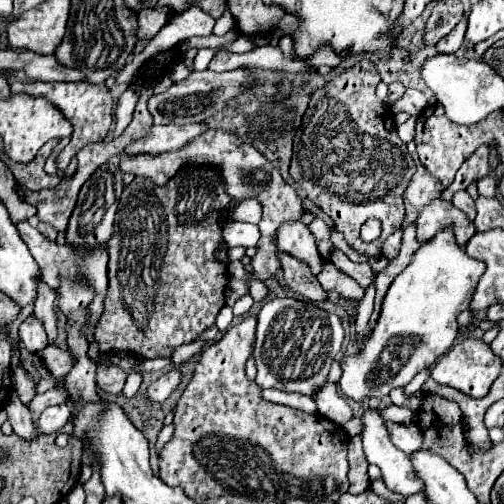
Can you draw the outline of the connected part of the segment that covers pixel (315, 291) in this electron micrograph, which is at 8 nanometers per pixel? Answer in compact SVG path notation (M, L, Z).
M279 252L279 260L283 264L283 278L293 292L305 296L307 300L325 300L325 290L321 288L317 278L311 276L307 264L303 266L303 262L293 262L289 254L281 254L281 252Z

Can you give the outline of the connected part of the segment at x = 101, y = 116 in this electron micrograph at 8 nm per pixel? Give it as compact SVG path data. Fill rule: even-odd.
M5 70L1 74L7 78L11 92L23 92L29 96L45 98L47 102L57 106L57 110L61 110L61 114L65 114L65 118L73 124L71 142L57 156L57 170L65 170L67 164L71 162L71 158L83 146L87 146L89 142L101 142L103 136L107 136L107 132L111 128L111 118L113 118L113 96L103 84L91 84L91 82L69 82L69 84L67 82L21 82L15 76L11 76L11 70Z

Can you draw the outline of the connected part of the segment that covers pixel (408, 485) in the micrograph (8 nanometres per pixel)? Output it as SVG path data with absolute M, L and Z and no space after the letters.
M367 410L363 414L363 424L365 424L365 430L361 432L363 450L367 454L367 460L381 468L385 486L391 492L403 496L411 496L419 492L425 494L425 482L417 478L411 458L391 444L381 414L377 410Z

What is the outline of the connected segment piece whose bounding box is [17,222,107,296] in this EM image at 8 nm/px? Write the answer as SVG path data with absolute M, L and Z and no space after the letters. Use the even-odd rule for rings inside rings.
M19 222L17 224L19 236L21 240L29 246L31 256L37 260L37 264L43 268L43 282L51 288L59 286L61 278L77 278L77 280L87 280L89 284L93 284L95 294L105 296L107 294L107 246L95 248L95 250L87 250L87 248L73 248L73 246L57 246L55 242L47 240L37 228L31 228L27 222Z

